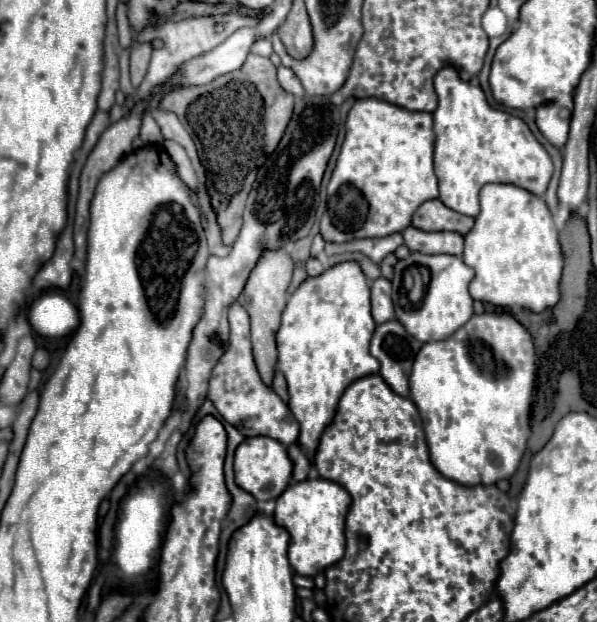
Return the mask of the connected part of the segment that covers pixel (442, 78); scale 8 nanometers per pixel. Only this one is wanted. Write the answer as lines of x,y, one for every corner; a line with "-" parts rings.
442,67
434,77
438,107
434,111
434,169
440,201
446,207
476,217
478,193
486,183
514,183
544,195
552,177
552,159
520,117
490,107
478,83
464,81
454,67

